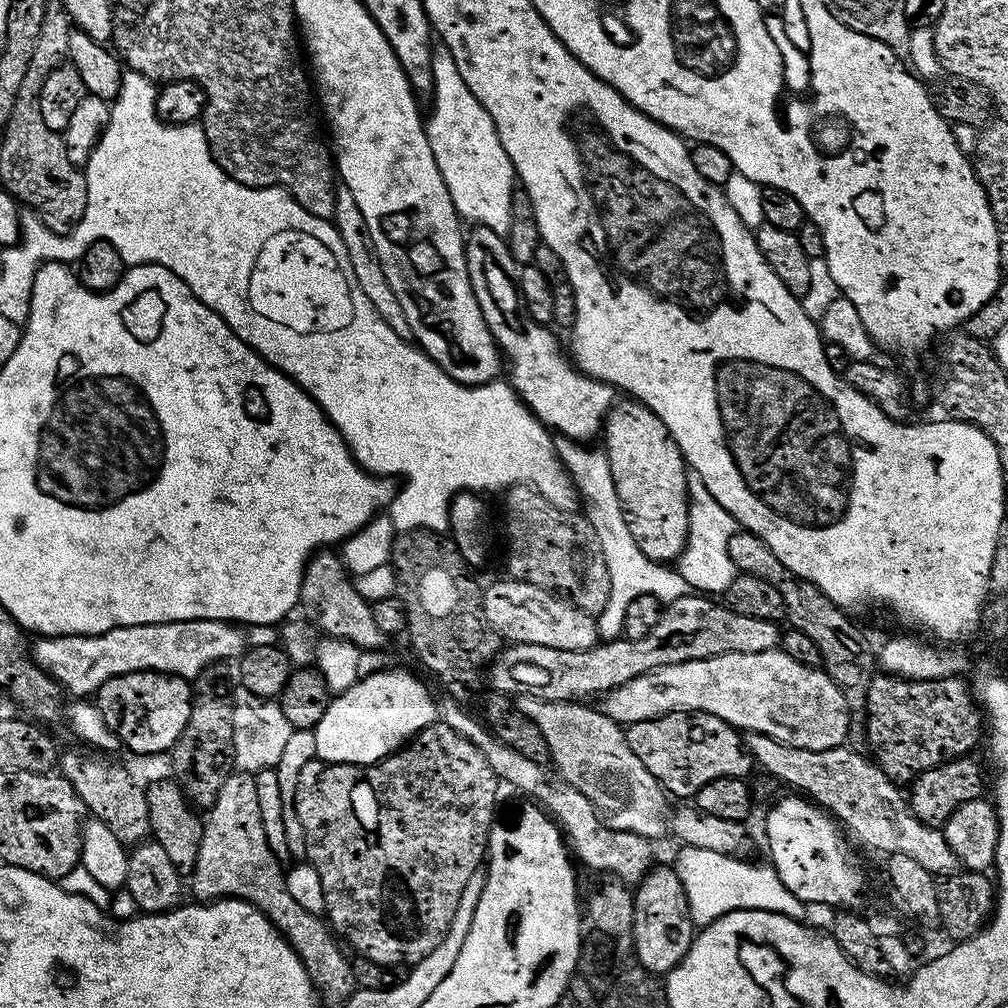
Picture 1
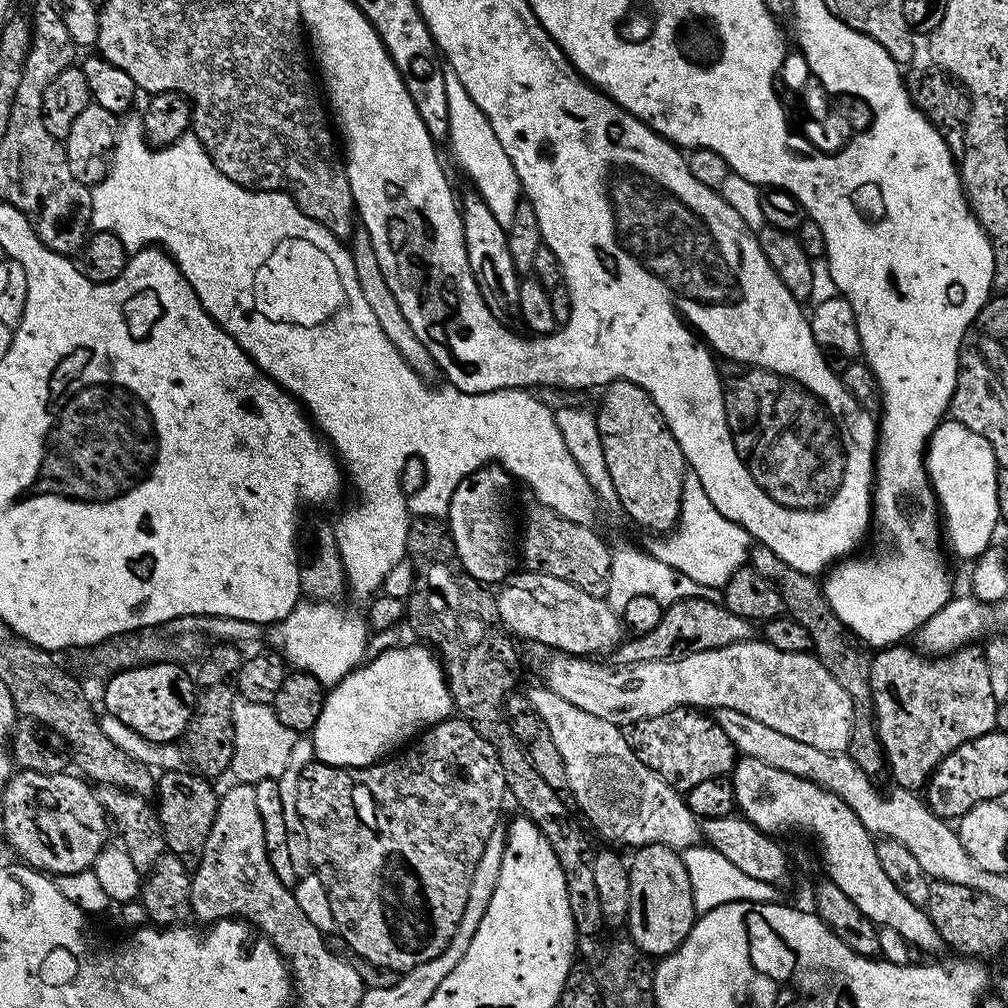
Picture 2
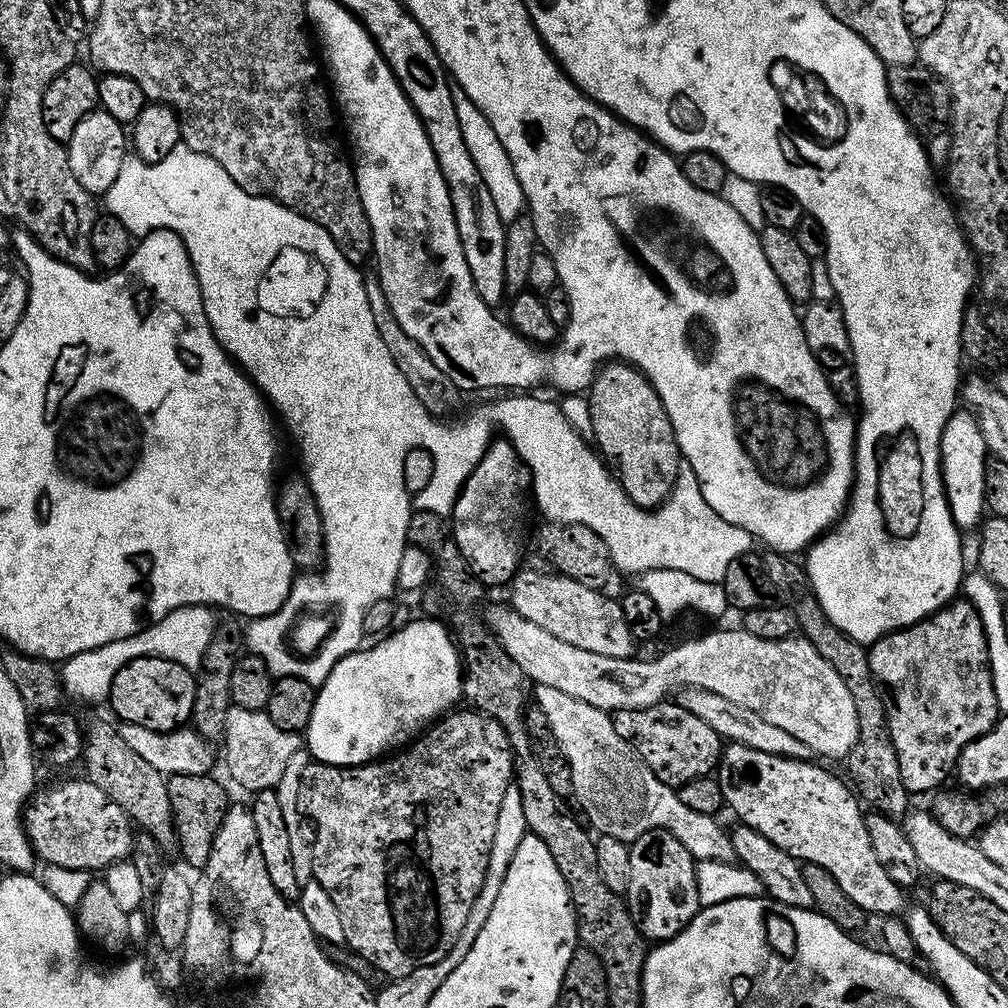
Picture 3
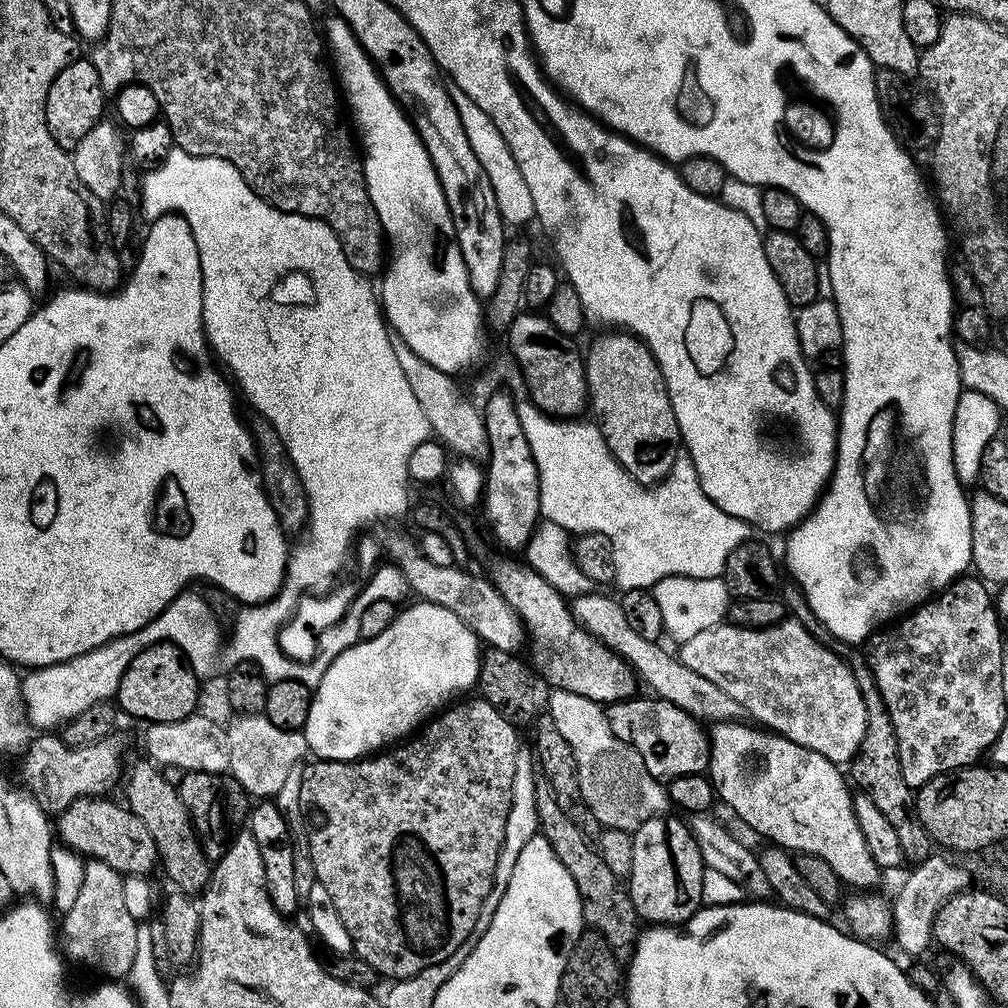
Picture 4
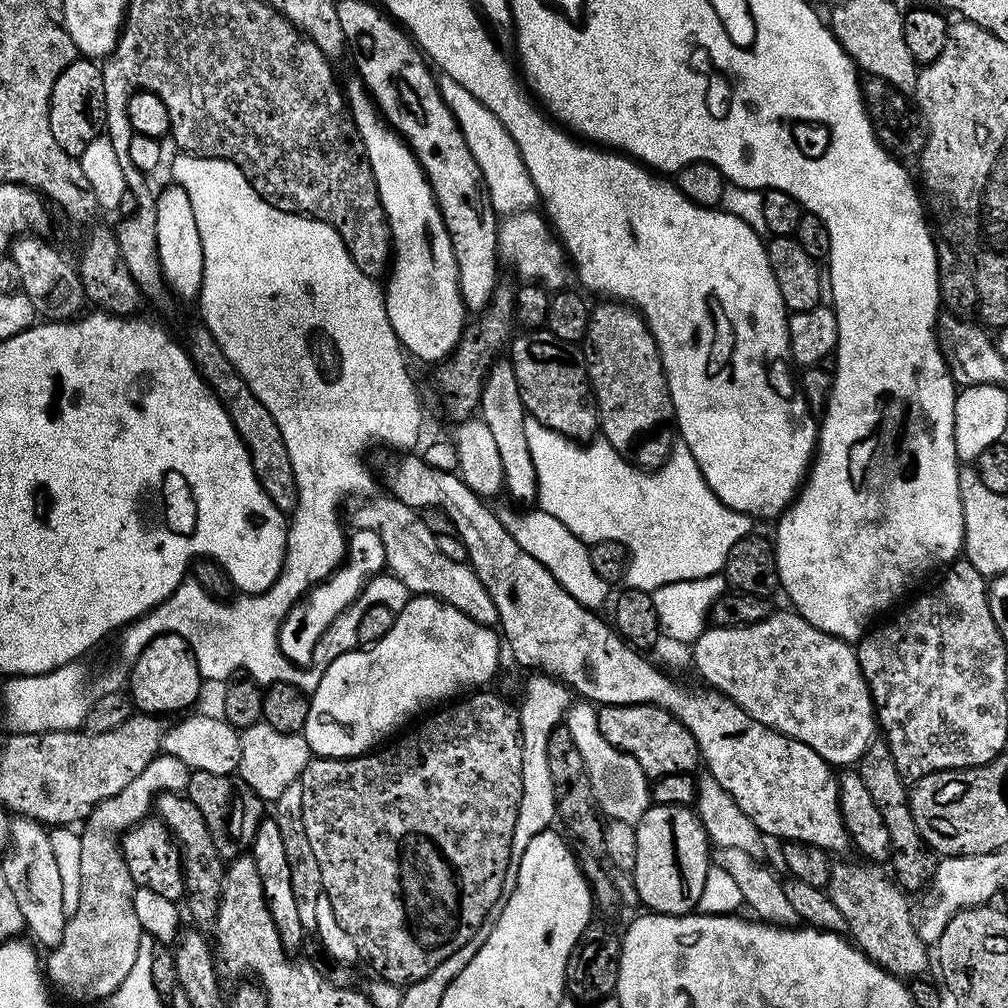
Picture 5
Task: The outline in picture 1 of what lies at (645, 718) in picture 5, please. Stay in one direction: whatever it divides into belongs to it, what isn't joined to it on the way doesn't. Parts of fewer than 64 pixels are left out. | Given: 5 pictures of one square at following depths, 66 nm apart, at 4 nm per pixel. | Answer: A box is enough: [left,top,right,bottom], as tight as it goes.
[627,712,754,797]

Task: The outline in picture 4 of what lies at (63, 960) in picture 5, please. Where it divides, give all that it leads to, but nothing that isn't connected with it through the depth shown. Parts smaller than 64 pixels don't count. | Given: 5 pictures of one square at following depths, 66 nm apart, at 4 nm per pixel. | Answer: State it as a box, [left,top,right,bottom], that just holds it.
[62,859,140,982]

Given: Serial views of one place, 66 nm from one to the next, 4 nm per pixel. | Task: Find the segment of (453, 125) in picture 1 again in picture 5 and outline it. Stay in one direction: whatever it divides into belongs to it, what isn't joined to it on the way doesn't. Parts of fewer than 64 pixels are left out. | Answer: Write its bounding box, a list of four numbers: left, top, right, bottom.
[438,75,538,214]

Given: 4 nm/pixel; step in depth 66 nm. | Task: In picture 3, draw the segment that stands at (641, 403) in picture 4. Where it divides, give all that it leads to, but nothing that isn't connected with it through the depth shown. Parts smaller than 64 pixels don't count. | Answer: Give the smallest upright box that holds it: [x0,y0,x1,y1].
[586,362,682,508]

